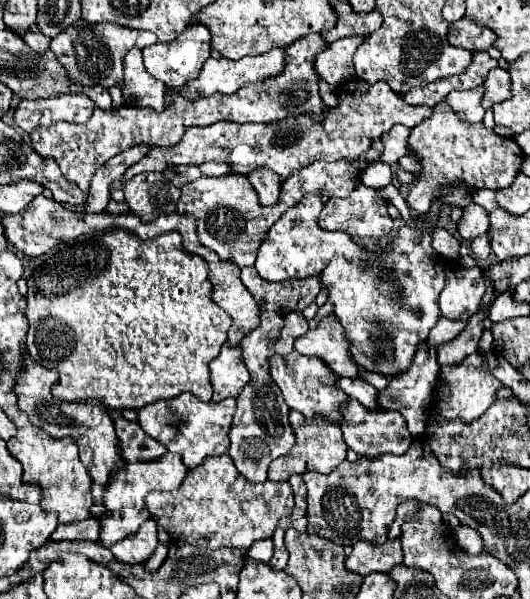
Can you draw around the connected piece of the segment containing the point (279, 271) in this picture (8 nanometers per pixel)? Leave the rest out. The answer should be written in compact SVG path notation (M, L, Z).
M305 195L295 207L285 211L281 219L269 229L265 235L265 241L259 247L259 255L255 261L255 269L259 275L267 281L285 281L285 279L307 279L319 275L327 261L331 261L335 255L345 257L351 265L365 267L375 265L379 261L379 255L371 249L361 247L343 231L325 231L319 227L319 213L321 213L323 201L315 195Z

